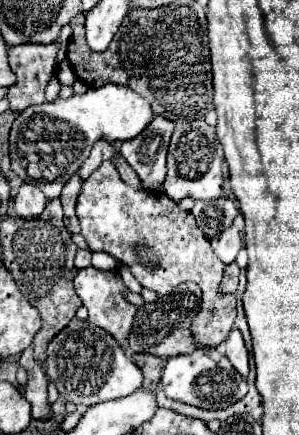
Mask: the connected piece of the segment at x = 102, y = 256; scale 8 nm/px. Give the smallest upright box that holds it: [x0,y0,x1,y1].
[91,253,119,269]

